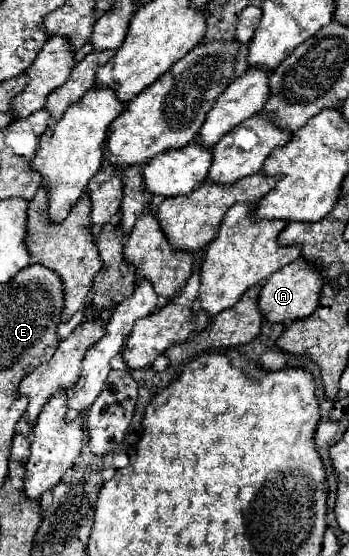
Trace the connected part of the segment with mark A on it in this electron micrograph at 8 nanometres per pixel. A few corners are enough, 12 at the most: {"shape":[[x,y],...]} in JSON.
{"shape":[[305,258],[261,286],[267,322],[289,326],[317,308],[323,278]]}

